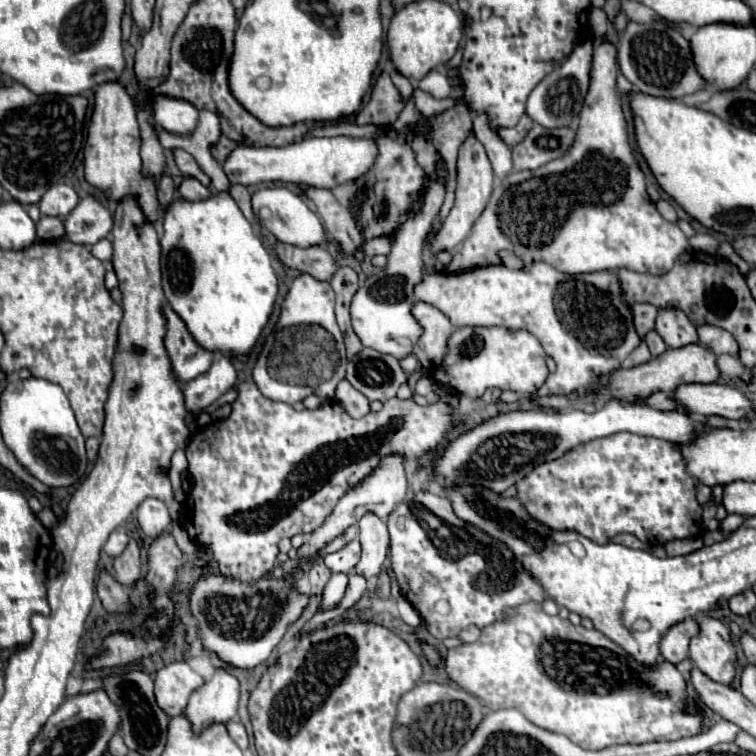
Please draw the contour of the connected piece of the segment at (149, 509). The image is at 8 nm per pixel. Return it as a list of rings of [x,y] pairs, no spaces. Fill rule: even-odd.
[[[146,498],[136,512],[136,520],[142,528],[142,532],[148,538],[158,538],[162,532],[170,530],[172,518],[168,514],[168,508],[162,500],[158,498]]]

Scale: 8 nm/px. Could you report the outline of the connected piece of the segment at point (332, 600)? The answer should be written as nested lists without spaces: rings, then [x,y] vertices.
[[[332,574],[330,582],[328,582],[326,588],[324,588],[322,610],[324,610],[324,608],[334,608],[334,606],[342,600],[342,596],[344,596],[344,592],[346,592],[346,586],[348,586],[348,576],[346,576],[346,574]]]

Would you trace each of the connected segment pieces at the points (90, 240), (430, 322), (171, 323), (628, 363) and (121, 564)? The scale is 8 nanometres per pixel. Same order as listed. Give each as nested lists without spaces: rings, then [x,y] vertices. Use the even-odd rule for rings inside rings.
[[[86,196],[64,220],[66,236],[76,244],[96,244],[112,230],[112,212],[96,196]]]
[[[414,302],[412,316],[420,322],[420,326],[424,330],[424,334],[420,334],[420,338],[416,342],[414,356],[418,358],[418,362],[424,368],[440,366],[442,356],[446,352],[446,340],[452,334],[454,326],[440,310],[436,310],[434,306],[430,306],[426,302]]]
[[[164,306],[164,318],[168,318],[168,334],[164,336],[164,346],[168,346],[172,370],[176,370],[176,378],[180,378],[180,382],[190,382],[208,370],[214,354],[202,350],[194,342],[184,322],[170,306]]]
[[[640,342],[640,346],[634,348],[632,354],[628,354],[628,358],[622,362],[622,368],[634,368],[634,366],[640,366],[640,364],[650,362],[650,360],[652,360],[652,356],[648,352],[646,342]]]
[[[130,540],[128,548],[114,558],[112,576],[124,588],[132,588],[140,580],[140,550],[134,540]]]

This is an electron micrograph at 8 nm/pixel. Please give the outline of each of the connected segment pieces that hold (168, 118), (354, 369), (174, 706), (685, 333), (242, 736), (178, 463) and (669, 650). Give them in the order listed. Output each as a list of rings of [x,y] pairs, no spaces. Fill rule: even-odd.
[[[154,96],[152,110],[154,110],[156,124],[160,128],[164,128],[166,132],[190,134],[198,126],[198,110],[186,100],[168,98],[168,96]]]
[[[364,348],[360,354],[356,354],[356,358],[348,360],[346,378],[368,400],[386,402],[396,396],[398,388],[406,384],[410,376],[390,354]]]
[[[172,662],[156,674],[156,702],[168,716],[174,718],[184,712],[190,694],[202,684],[202,676],[194,672],[188,662]]]
[[[664,308],[656,318],[656,332],[662,336],[668,348],[680,348],[698,342],[696,326],[680,308]]]
[[[228,722],[228,724],[226,724],[226,730],[228,730],[230,738],[232,738],[242,750],[246,750],[246,746],[248,746],[248,736],[246,736],[244,726],[242,726],[240,722]]]
[[[178,449],[172,456],[171,466],[168,474],[173,490],[180,490],[180,475],[187,469],[187,467],[188,462],[186,459],[185,450]]]
[[[686,618],[684,622],[672,626],[660,642],[660,654],[666,662],[682,662],[688,658],[690,640],[700,632],[700,624],[696,618]]]

